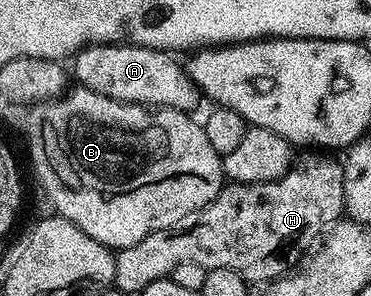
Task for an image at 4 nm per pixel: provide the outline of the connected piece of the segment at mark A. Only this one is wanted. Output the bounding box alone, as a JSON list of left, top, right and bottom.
[71,43,203,111]

